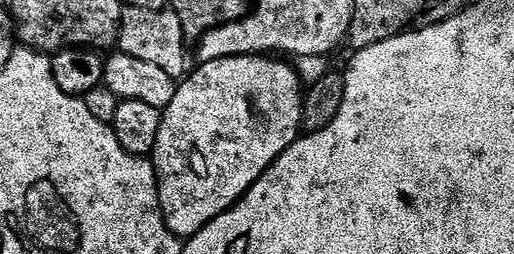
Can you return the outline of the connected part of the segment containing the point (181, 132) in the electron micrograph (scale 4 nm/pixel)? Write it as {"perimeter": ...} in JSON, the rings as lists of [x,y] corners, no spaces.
{"perimeter":[[[268,55],[206,61],[177,84],[174,99],[162,111],[158,139],[150,154],[160,188],[160,209],[176,237],[193,237],[206,223],[232,208],[301,136],[305,90],[302,85],[300,89],[299,75],[280,61]]]}

